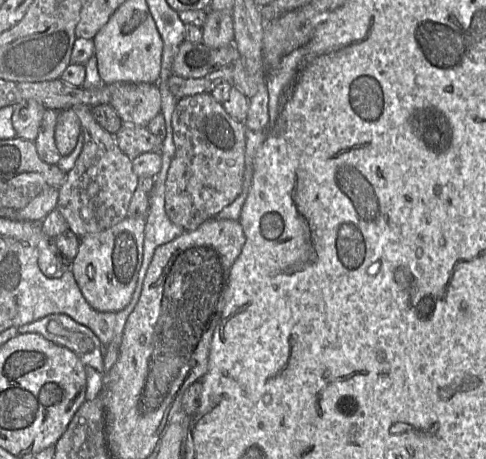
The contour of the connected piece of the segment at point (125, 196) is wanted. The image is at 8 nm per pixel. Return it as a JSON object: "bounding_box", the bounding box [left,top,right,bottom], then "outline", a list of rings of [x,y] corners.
{"bounding_box":[56,107,139,239],"outline":[[[71,107],[79,119],[84,143],[74,167],[67,173],[59,188],[56,206],[68,228],[80,239],[106,230],[127,217],[139,179],[132,169],[132,160],[119,149],[114,135],[105,131],[95,121],[91,107]]]}

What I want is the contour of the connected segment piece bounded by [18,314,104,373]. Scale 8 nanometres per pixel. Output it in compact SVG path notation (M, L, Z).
M51 314L18 327L19 334L37 333L74 352L85 364L104 373L104 346L94 332L65 314Z

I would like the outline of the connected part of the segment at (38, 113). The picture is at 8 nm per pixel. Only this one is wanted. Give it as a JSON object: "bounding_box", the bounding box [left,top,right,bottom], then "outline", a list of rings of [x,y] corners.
{"bounding_box":[12,99,46,141],"outline":[[[32,99],[12,106],[14,108],[12,126],[16,136],[21,139],[35,141],[46,108]]]}

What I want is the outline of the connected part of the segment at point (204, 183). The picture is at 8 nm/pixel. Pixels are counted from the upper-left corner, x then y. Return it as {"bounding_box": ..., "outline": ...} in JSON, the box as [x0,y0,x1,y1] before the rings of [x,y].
{"bounding_box":[165,93,246,231],"outline":[[[201,93],[178,100],[172,113],[172,128],[175,157],[166,178],[165,211],[172,223],[193,231],[240,195],[246,127],[232,118],[211,93]]]}

